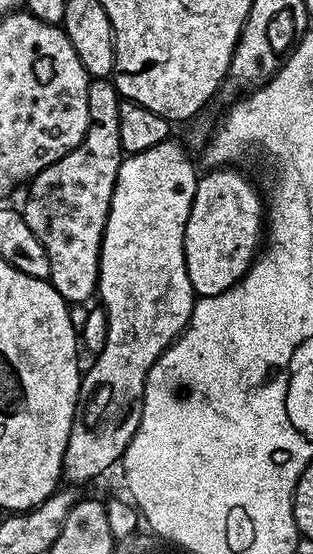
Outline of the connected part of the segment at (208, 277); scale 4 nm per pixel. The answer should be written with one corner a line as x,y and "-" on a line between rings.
220,166
196,181
194,202
184,227
184,257
193,293
217,296
230,290
248,273
258,255
266,208
256,188
232,166

